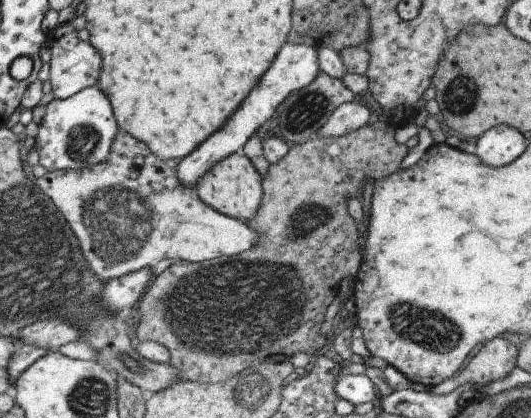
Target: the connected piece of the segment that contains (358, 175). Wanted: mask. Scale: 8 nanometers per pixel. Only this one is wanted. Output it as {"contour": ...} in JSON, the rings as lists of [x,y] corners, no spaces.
{"contour":[[[375,119],[371,124],[366,125],[348,137],[315,136],[307,143],[292,148],[289,155],[284,157],[279,163],[270,165],[267,175],[263,179],[265,197],[263,205],[259,210],[259,215],[254,220],[246,222],[261,235],[261,243],[256,248],[233,257],[223,256],[216,260],[205,260],[204,262],[174,261],[168,269],[156,277],[146,292],[144,299],[139,302],[140,319],[136,329],[136,339],[140,342],[160,342],[160,345],[168,347],[172,354],[168,363],[174,365],[176,369],[180,369],[180,377],[182,377],[180,381],[196,380],[206,383],[226,382],[262,361],[280,363],[289,361],[290,357],[296,352],[303,352],[308,356],[312,356],[315,351],[322,349],[326,345],[326,335],[320,334],[320,327],[324,321],[326,309],[334,301],[334,298],[338,296],[340,281],[344,277],[350,277],[350,275],[355,277],[360,273],[360,267],[363,263],[360,253],[362,253],[362,247],[367,245],[367,239],[362,239],[362,233],[358,231],[356,221],[351,219],[346,203],[352,197],[359,199],[360,189],[362,189],[364,181],[368,181],[368,179],[373,179],[376,182],[388,180],[399,171],[400,165],[402,165],[404,157],[410,153],[410,149],[406,145],[398,143],[395,137],[395,130],[396,127],[392,123],[386,123],[384,119]]]}

